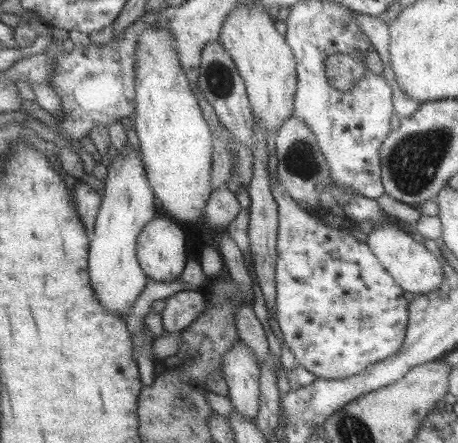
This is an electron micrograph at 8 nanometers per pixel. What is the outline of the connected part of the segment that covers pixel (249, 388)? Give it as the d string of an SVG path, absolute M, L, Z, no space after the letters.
M237 339L233 348L225 352L222 360L222 377L225 377L230 392L228 397L236 408L236 412L242 413L246 420L255 420L260 408L261 367L256 356L249 345Z

